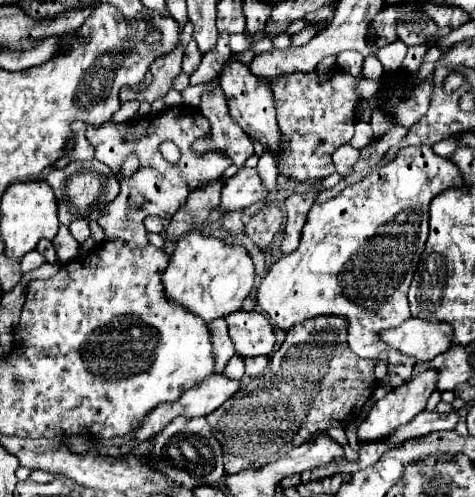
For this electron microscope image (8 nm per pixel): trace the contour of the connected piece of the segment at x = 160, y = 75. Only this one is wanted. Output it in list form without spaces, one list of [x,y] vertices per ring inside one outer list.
[[[186,21],[184,29],[182,29],[182,43],[170,51],[168,55],[160,57],[154,61],[154,67],[150,69],[154,79],[152,83],[146,87],[146,89],[135,91],[131,88],[124,87],[120,90],[119,97],[122,103],[126,101],[156,101],[156,99],[164,99],[168,95],[168,91],[172,89],[172,83],[174,79],[180,75],[180,65],[182,65],[182,55],[184,55],[184,49],[188,45],[188,41],[192,39],[192,23]]]

